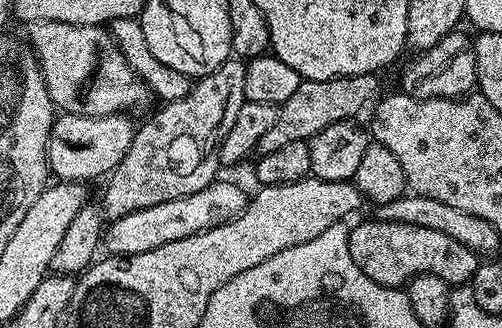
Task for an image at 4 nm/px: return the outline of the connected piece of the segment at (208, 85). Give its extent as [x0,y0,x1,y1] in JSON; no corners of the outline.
[99,59,246,221]

